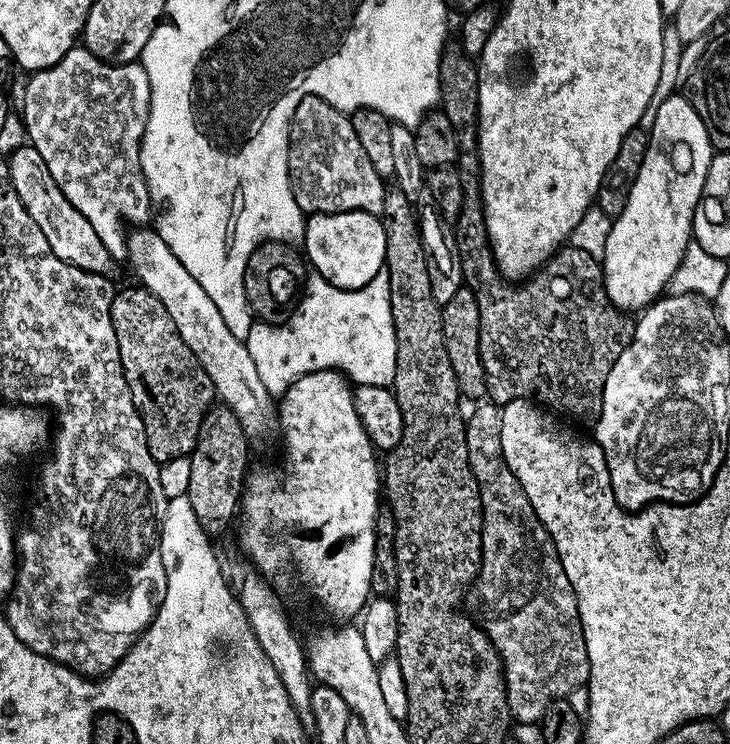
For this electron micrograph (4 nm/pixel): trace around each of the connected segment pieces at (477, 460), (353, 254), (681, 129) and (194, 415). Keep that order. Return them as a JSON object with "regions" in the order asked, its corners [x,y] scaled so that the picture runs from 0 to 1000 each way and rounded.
{"regions":[[[[674,540],[663,542],[653,542],[648,547],[653,548],[648,551],[647,560],[640,560],[636,573],[641,620],[658,655],[663,692],[663,706],[658,710],[658,767],[652,770],[652,778],[644,790],[644,823],[685,880],[700,966],[714,973],[734,973],[756,944],[774,940],[788,923],[804,921],[808,890],[803,879],[803,858],[792,825],[786,788],[781,777],[775,777],[775,766],[770,766],[764,739],[748,707],[740,700],[737,691],[732,691],[732,680],[726,680],[710,642],[699,632],[699,626],[693,626],[688,610],[685,548]]],[[[434,285],[421,292],[415,333],[421,353],[433,359],[429,360],[432,370],[447,374],[464,387],[495,387],[505,382],[512,368],[526,360],[529,315],[525,294],[521,290],[508,290],[504,285]]],[[[937,126],[918,128],[907,137],[907,142],[901,144],[896,169],[886,180],[885,212],[868,239],[866,254],[860,257],[858,282],[852,282],[852,288],[840,294],[836,320],[830,320],[830,341],[825,351],[827,388],[836,406],[862,422],[881,417],[895,403],[904,402],[923,371],[923,363],[929,363],[929,352],[934,352],[940,331],[949,327],[948,294],[978,208],[964,161]]],[[[190,384],[160,391],[153,401],[153,437],[162,454],[162,476],[184,546],[200,578],[200,599],[216,620],[262,613],[271,573],[297,536],[288,503],[249,460],[227,411]]]]}

